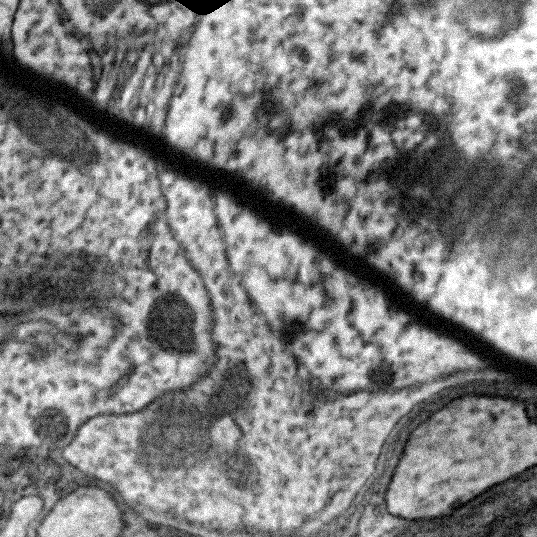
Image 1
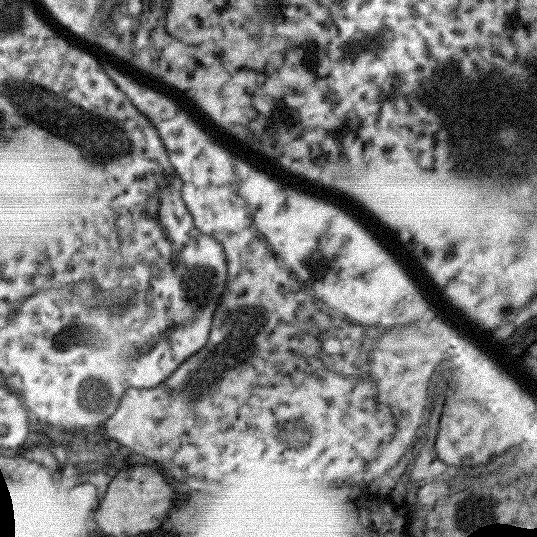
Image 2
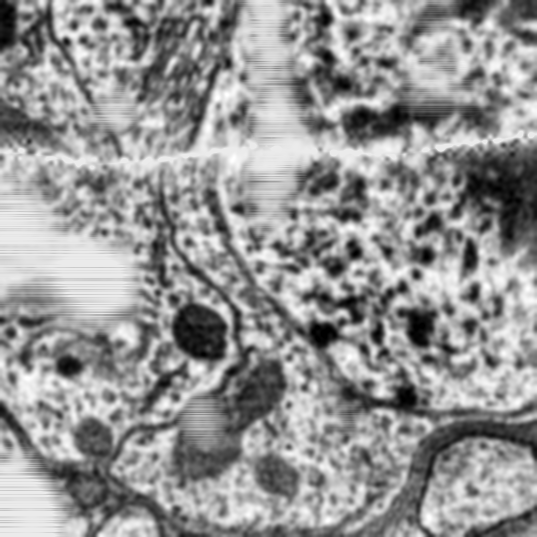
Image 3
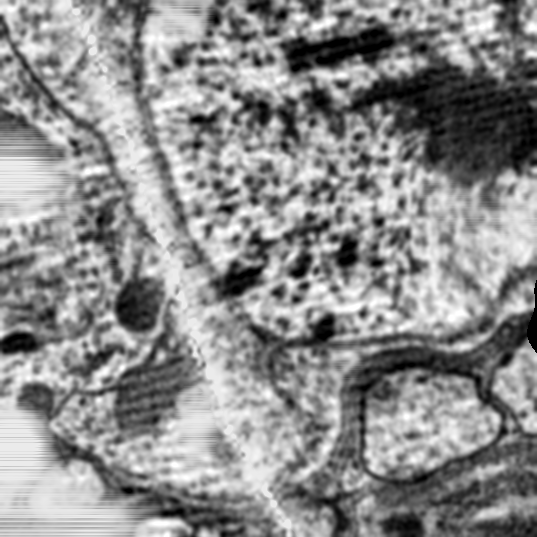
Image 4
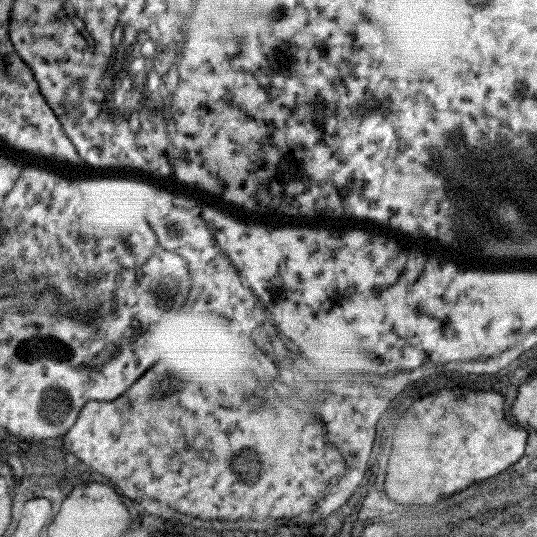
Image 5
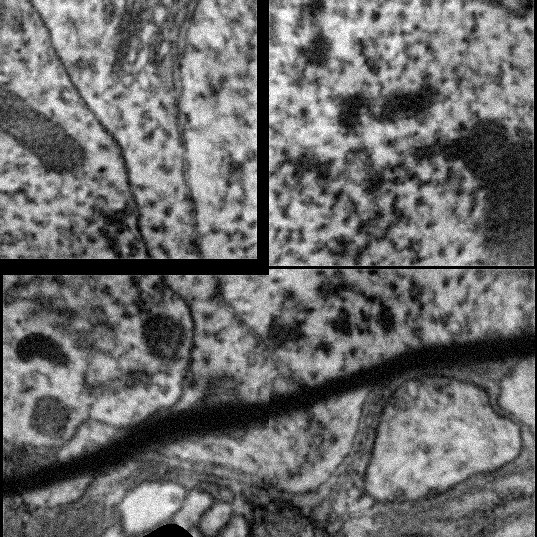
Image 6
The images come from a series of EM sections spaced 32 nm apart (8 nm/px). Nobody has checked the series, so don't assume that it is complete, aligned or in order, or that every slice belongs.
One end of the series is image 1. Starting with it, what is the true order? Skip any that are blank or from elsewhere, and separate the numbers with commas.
1, 3, 4, 6, 2, 5

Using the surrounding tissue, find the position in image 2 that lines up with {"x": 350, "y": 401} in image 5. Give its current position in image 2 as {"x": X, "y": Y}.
{"x": 401, "y": 356}

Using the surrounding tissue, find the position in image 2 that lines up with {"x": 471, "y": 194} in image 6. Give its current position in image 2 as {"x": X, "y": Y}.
{"x": 433, "y": 135}

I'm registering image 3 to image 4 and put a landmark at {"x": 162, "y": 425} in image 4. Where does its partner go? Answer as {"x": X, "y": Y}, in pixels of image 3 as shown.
{"x": 221, "y": 463}

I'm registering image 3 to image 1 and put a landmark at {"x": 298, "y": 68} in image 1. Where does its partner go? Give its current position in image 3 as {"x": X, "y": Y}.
{"x": 324, "y": 69}

